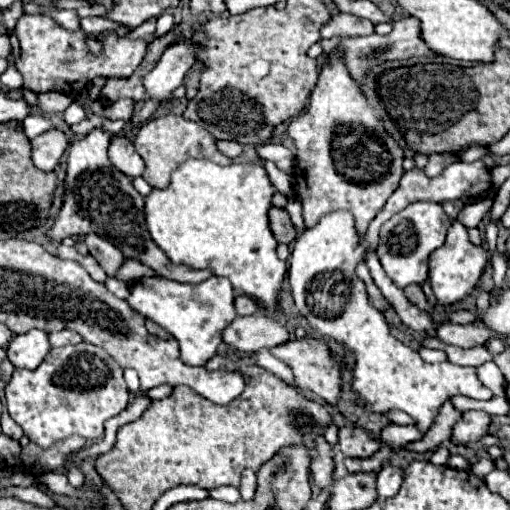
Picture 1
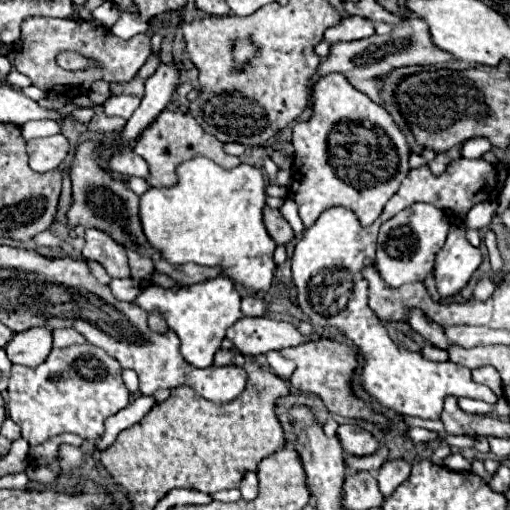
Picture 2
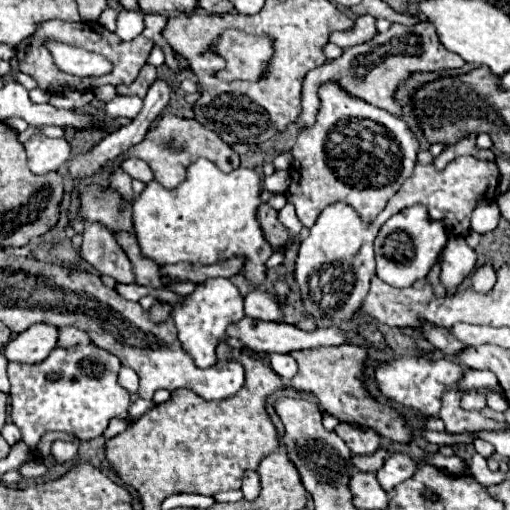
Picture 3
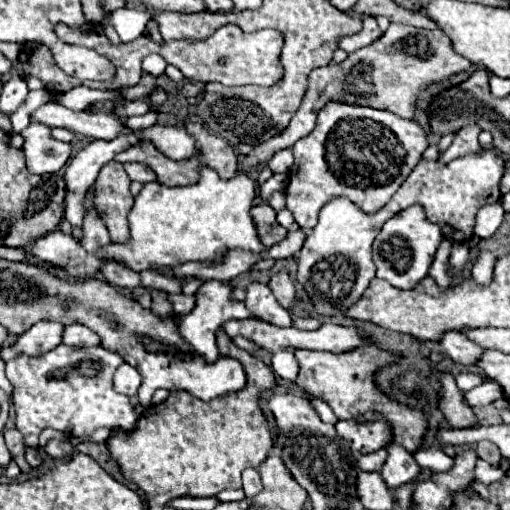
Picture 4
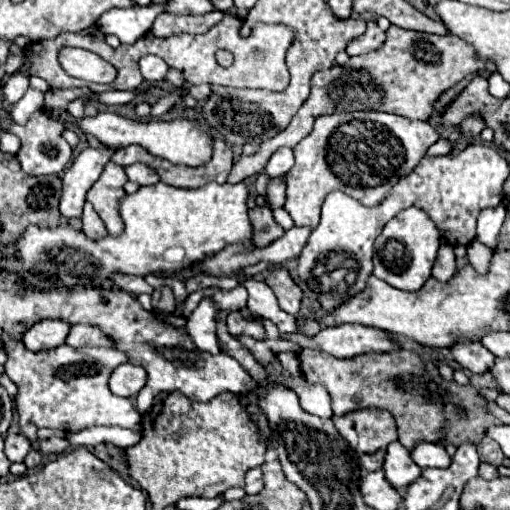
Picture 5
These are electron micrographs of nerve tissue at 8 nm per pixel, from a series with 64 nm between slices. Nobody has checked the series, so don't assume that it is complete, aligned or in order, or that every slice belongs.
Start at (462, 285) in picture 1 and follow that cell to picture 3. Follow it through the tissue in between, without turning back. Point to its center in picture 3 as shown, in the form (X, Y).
(458, 260)

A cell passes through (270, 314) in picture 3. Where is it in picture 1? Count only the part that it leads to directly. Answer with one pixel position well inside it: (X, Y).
(245, 306)

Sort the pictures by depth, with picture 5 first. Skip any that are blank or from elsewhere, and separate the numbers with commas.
5, 4, 3, 2, 1

